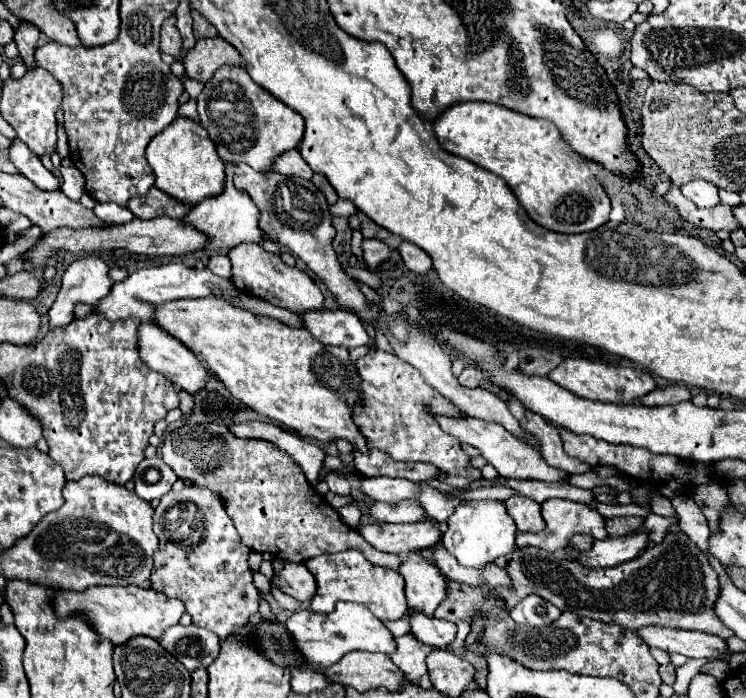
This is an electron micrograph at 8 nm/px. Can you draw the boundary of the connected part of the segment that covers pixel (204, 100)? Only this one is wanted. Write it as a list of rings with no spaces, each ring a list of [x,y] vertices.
[[[222,66],[214,74],[214,78],[208,84],[204,84],[204,90],[198,96],[198,116],[200,116],[200,126],[204,126],[208,130],[208,136],[214,140],[216,152],[224,162],[232,162],[232,164],[244,162],[262,174],[272,170],[274,160],[282,152],[298,148],[298,144],[304,136],[304,118],[298,116],[298,112],[294,112],[280,100],[276,100],[270,92],[266,92],[258,84],[254,84],[250,74],[246,74],[242,66],[226,66],[226,68]]]

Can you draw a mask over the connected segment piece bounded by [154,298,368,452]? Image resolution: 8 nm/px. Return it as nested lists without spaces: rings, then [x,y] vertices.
[[[198,298],[198,300],[174,300],[154,308],[154,322],[170,336],[180,340],[194,356],[198,356],[208,370],[230,390],[234,398],[252,408],[254,412],[284,424],[304,438],[316,438],[320,442],[346,438],[356,450],[366,452],[366,438],[352,420],[354,404],[358,402],[360,376],[356,366],[348,358],[348,350],[342,346],[324,346],[310,338],[306,328],[294,330],[276,318],[252,314],[250,310],[236,308],[222,298]]]

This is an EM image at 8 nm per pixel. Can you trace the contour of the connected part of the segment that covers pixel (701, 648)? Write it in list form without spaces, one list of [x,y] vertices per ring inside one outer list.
[[[642,628],[638,630],[638,636],[648,646],[656,646],[668,654],[678,652],[688,658],[704,658],[704,660],[716,660],[724,658],[728,644],[726,640],[706,634],[706,632],[690,632],[690,630],[672,630],[672,628]]]

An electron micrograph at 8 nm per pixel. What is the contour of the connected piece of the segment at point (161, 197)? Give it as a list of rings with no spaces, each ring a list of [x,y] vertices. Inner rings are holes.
[[[156,186],[150,188],[150,192],[146,196],[134,196],[134,200],[130,200],[130,204],[126,206],[136,218],[142,220],[150,220],[150,218],[160,218],[160,216],[168,216],[168,218],[184,218],[190,212],[190,206],[184,204],[176,204],[174,198],[170,200],[170,196],[166,196],[162,190],[158,190]]]

